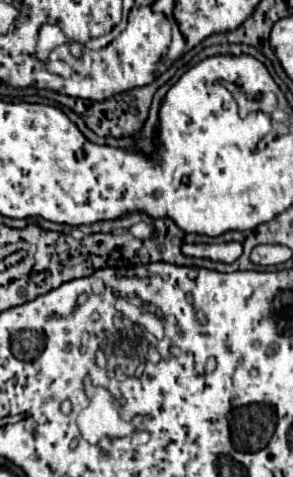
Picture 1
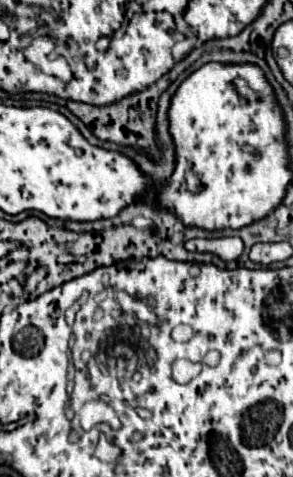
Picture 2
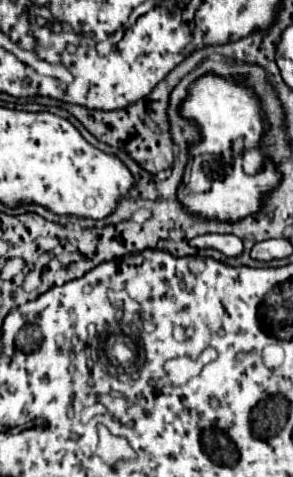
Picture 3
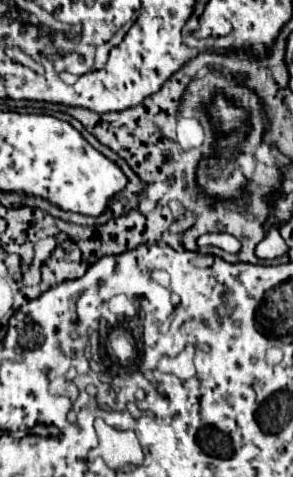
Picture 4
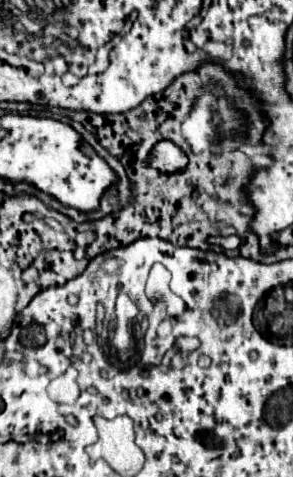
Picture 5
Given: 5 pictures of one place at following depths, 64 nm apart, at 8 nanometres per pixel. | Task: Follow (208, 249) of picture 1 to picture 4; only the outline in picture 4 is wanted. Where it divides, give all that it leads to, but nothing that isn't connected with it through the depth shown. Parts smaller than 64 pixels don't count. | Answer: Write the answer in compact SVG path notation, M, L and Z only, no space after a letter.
M225 232L207 233L200 236L198 238L198 246L215 246L224 250L224 252L230 252L230 254L236 254L242 248L238 238L234 238L234 236L230 236L230 234Z

